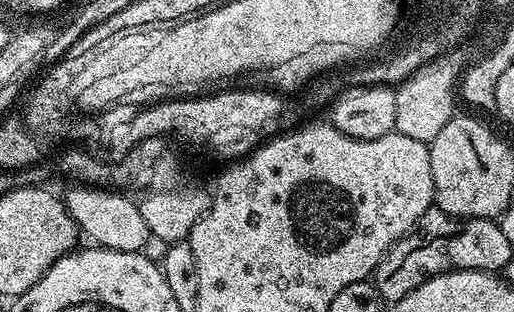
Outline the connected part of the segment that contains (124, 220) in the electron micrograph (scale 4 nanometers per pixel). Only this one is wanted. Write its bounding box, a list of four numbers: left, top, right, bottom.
[63,184,150,252]

